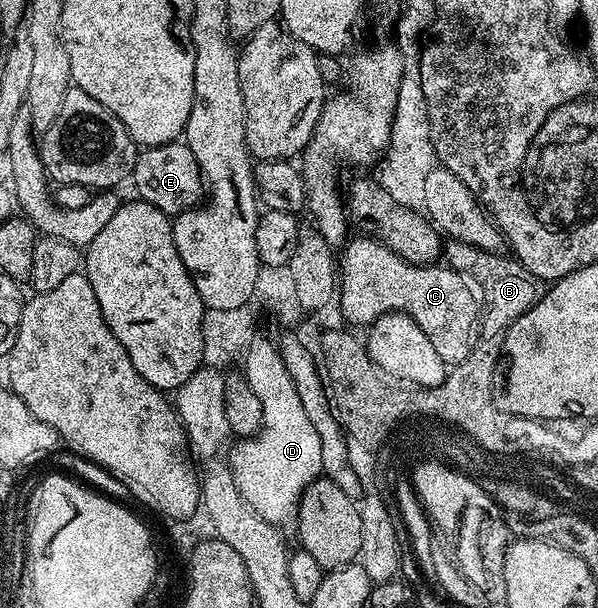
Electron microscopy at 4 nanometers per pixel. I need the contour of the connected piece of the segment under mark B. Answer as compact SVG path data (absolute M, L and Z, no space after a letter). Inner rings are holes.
M449 239L443 245L445 265L464 276L480 280L486 292L486 322L494 322L494 332L512 320L524 308L531 308L534 303L534 285L538 280L521 263L504 254L480 249L462 241Z

